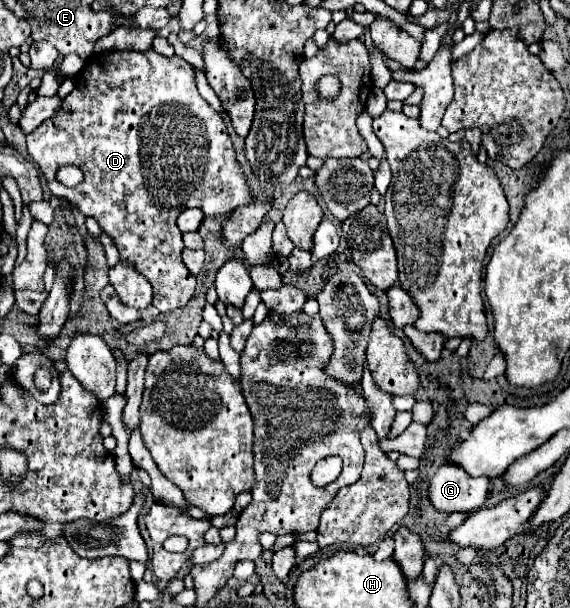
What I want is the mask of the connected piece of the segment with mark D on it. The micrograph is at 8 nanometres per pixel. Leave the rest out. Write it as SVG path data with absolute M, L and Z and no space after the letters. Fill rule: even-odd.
M111 50L111 52L103 52L103 54L93 54L91 58L85 60L85 66L83 70L77 74L77 78L73 78L75 82L75 88L69 96L63 98L61 102L61 108L49 118L45 120L35 132L31 132L31 136L27 136L27 152L29 156L35 160L35 164L41 168L45 180L47 180L47 188L53 196L63 196L67 198L71 204L75 204L85 216L91 216L99 222L99 226L103 228L103 232L107 232L119 254L121 254L121 262L127 262L131 264L139 274L143 274L151 286L153 286L153 306L165 314L165 312L171 312L171 310L177 310L181 306L185 306L191 298L193 298L193 292L195 292L195 276L191 276L191 272L187 272L183 260L181 260L181 252L183 252L183 240L181 240L181 232L175 224L177 216L185 210L185 208L199 208L204 213L205 217L208 216L221 216L221 214L229 214L231 208L237 208L237 206L243 206L243 204L249 204L253 194L251 194L251 188L245 180L245 174L243 174L243 168L241 164L237 162L235 158L235 150L233 150L233 144L231 144L231 138L229 138L229 132L227 132L227 126L221 118L221 114L217 114L203 98L201 94L197 92L197 84L195 84L195 68L191 64L187 64L183 58L179 56L173 56L173 58L167 58L167 56L161 56L157 54L155 50L147 50L147 52L135 52L135 50ZM67 164L73 164L77 168L81 168L83 172L83 182L73 186L73 188L67 188L63 184L59 184L55 180L55 172L59 166L67 166Z

